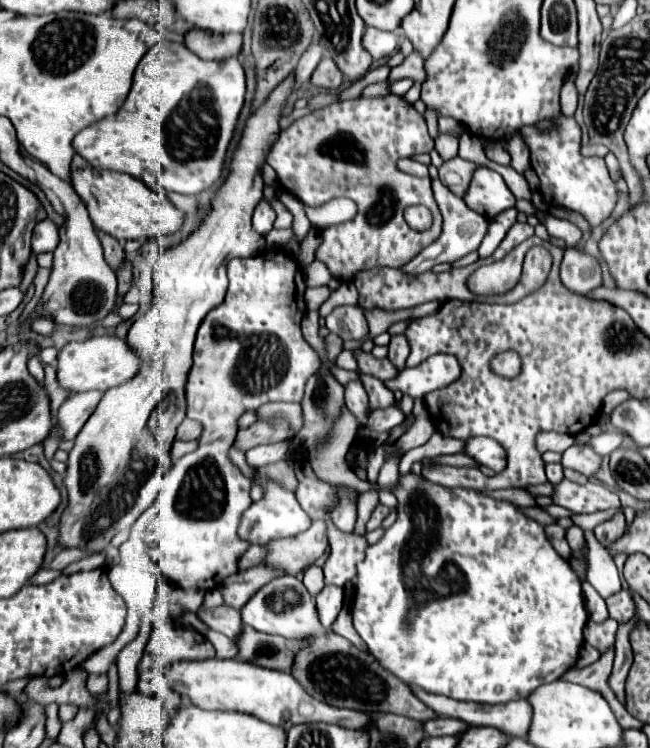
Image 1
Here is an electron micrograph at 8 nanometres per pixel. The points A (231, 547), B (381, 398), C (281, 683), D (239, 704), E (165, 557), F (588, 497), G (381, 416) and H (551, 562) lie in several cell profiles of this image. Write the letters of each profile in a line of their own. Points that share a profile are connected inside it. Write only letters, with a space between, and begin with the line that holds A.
A E
B
C D
F
G
H

